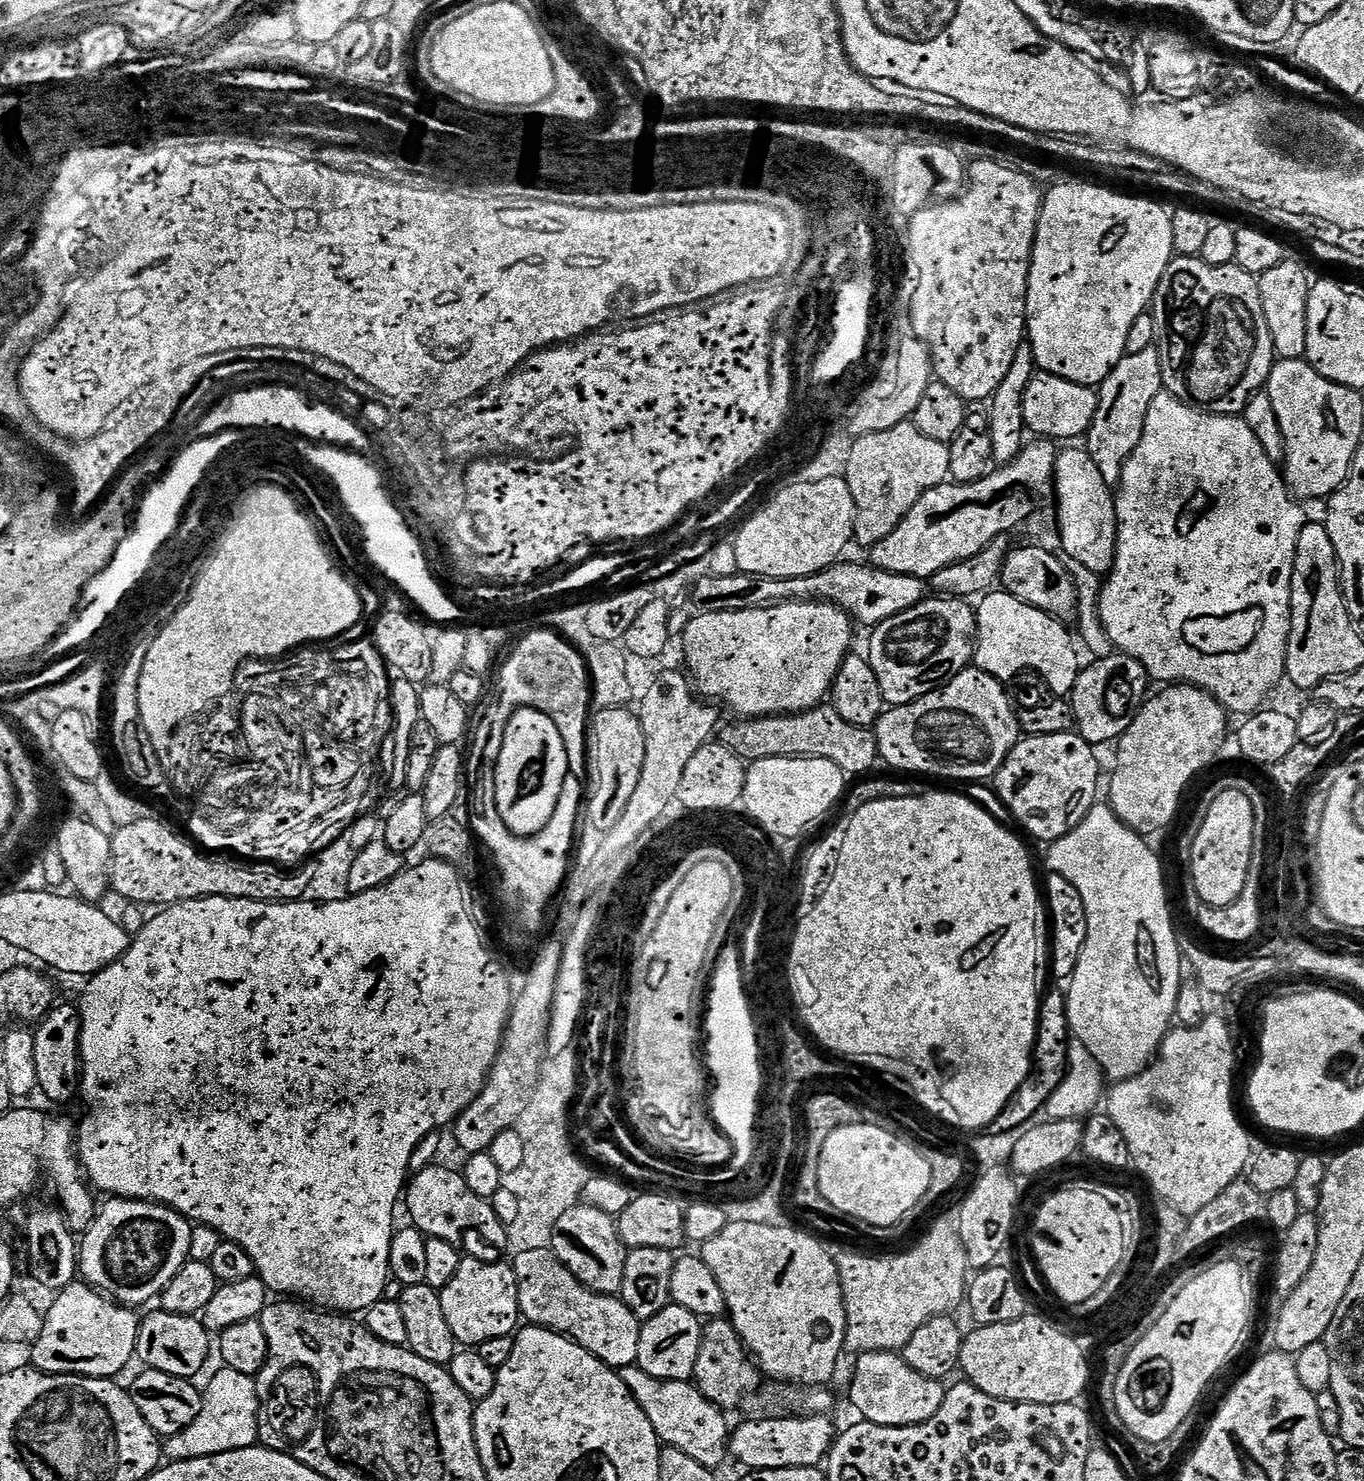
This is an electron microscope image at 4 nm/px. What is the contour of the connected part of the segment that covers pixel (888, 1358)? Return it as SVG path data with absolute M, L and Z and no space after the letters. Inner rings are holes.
M862 1352L855 1360L850 1400L867 1423L904 1428L929 1421L941 1409L947 1385L914 1370L900 1352Z

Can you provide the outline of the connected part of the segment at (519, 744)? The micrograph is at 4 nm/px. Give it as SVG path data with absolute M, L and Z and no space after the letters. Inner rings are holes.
M520 708L504 731L502 754L496 764L494 799L499 823L521 838L533 838L545 831L556 812L564 780L570 775L568 751L558 726L536 708Z

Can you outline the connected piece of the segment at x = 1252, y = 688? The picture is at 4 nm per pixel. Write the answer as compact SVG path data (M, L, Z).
M1165 390L1158 394L1158 398L1154 398L1154 402L1150 402L1150 410L1146 414L1146 426L1142 426L1142 442L1138 442L1138 446L1134 446L1134 454L1126 462L1126 466L1122 472L1122 478L1120 479L1118 487L1115 489L1114 495L1116 497L1116 560L1112 564L1111 572L1107 573L1100 590L1102 624L1106 630L1106 634L1110 638L1113 649L1115 649L1117 653L1129 656L1135 660L1140 660L1142 666L1146 666L1149 677L1151 677L1153 681L1161 680L1161 685L1171 686L1183 682L1193 684L1195 688L1205 688L1207 692L1223 706L1224 711L1229 714L1235 714L1235 712L1237 712L1240 718L1247 718L1251 716L1253 712L1261 711L1272 694L1272 689L1286 676L1284 663L1286 662L1286 654L1288 653L1288 635L1290 634L1290 618L1292 617L1294 554L1298 550L1298 534L1302 534L1306 523L1304 512L1300 509L1303 508L1301 501L1297 500L1296 497L1288 491L1288 486L1284 482L1277 461L1270 459L1266 454L1266 450L1262 450L1262 445L1259 444L1258 438L1254 438L1250 426L1246 426L1243 415L1219 416L1213 412L1204 412L1201 408L1195 408L1192 404L1183 404L1174 394L1170 394Z

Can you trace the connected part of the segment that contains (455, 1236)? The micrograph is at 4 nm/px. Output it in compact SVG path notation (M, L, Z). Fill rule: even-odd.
M443 1163L431 1164L415 1173L406 1184L406 1204L411 1227L423 1232L428 1238L442 1238L442 1242L454 1245L461 1243L464 1232L477 1232L488 1244L508 1243L508 1229L494 1214L489 1201L478 1198L470 1186L466 1186L463 1175L452 1168L443 1168Z

